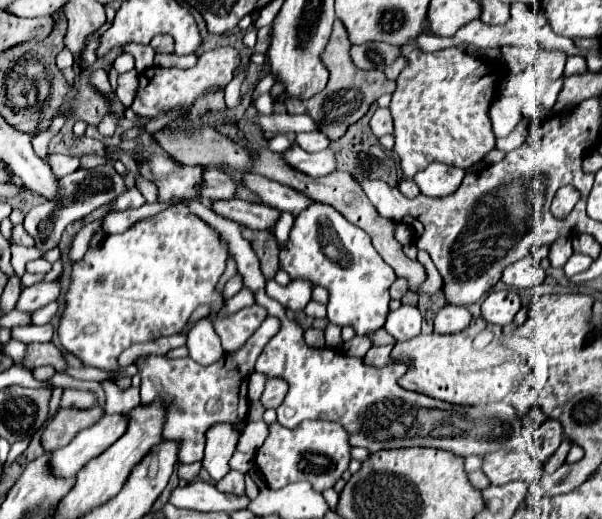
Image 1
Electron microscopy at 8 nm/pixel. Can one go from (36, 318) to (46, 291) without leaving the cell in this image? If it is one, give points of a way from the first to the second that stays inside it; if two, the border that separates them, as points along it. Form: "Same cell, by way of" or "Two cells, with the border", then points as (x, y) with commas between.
Two cells, with the border (30, 313), (35, 312), (35, 310), (40, 310), (41, 308), (44, 308), (47, 304), (57, 301)

